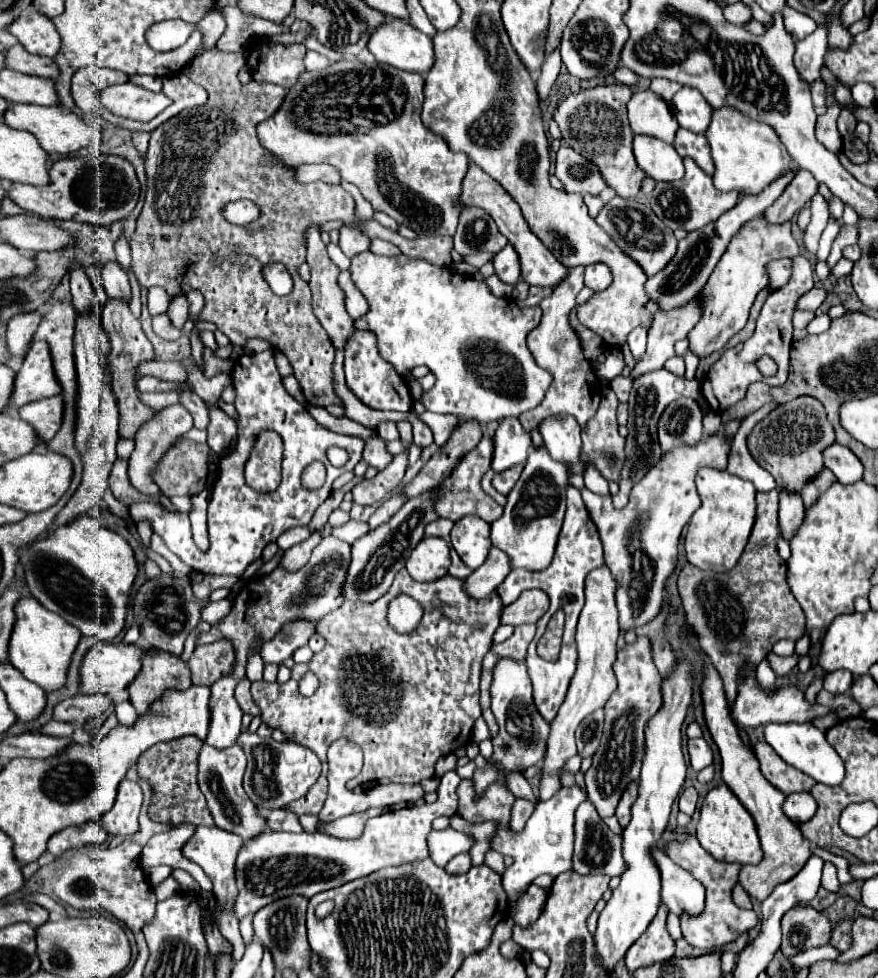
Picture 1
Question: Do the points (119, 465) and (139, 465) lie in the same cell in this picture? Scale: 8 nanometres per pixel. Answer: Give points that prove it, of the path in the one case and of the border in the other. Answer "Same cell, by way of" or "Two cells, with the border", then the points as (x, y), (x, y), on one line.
Two cells, with the border (127, 461), (128, 476), (130, 482), (132, 483), (132, 486), (134, 486), (134, 488), (137, 488), (142, 494), (157, 498)

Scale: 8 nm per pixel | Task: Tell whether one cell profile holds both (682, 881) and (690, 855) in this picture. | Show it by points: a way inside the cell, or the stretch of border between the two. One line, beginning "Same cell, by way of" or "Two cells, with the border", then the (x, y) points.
Two cells, with the border (666, 853), (672, 862), (678, 863), (678, 866), (693, 874), (696, 880), (699, 880), (704, 885), (705, 898)

